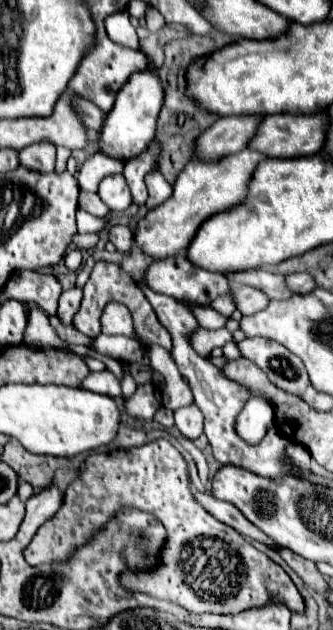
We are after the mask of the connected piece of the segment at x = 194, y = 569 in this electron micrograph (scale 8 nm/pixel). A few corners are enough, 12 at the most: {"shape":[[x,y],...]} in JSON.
{"shape":[[164,438],[90,454],[24,548],[64,562],[122,506],[168,532],[132,592],[302,612],[290,576],[190,492]]}

